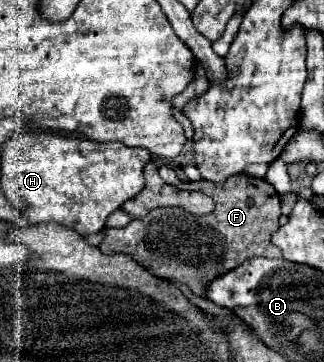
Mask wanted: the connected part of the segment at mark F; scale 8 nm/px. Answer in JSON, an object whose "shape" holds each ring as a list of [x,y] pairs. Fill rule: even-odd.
{"shape":[[[169,165],[159,167],[161,177],[189,191],[201,191],[215,199],[217,207],[209,215],[191,215],[183,209],[153,209],[141,219],[133,219],[121,229],[107,229],[99,249],[101,253],[125,253],[139,265],[149,269],[161,279],[173,279],[191,287],[195,295],[203,297],[203,287],[215,277],[235,269],[249,257],[281,257],[281,251],[271,243],[271,235],[279,229],[281,205],[279,195],[265,179],[257,179],[245,173],[229,177],[225,183],[211,181],[181,181]]]}

